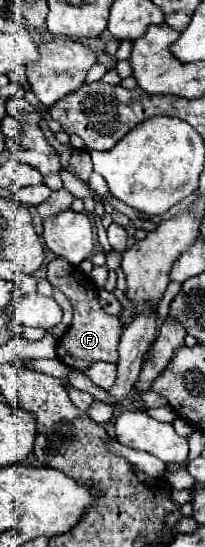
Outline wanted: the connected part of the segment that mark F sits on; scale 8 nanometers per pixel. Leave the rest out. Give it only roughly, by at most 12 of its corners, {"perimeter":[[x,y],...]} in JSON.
{"perimeter":[[60,257],[48,281],[74,307],[58,359],[86,371],[118,363],[122,323],[104,313],[92,279]]}

